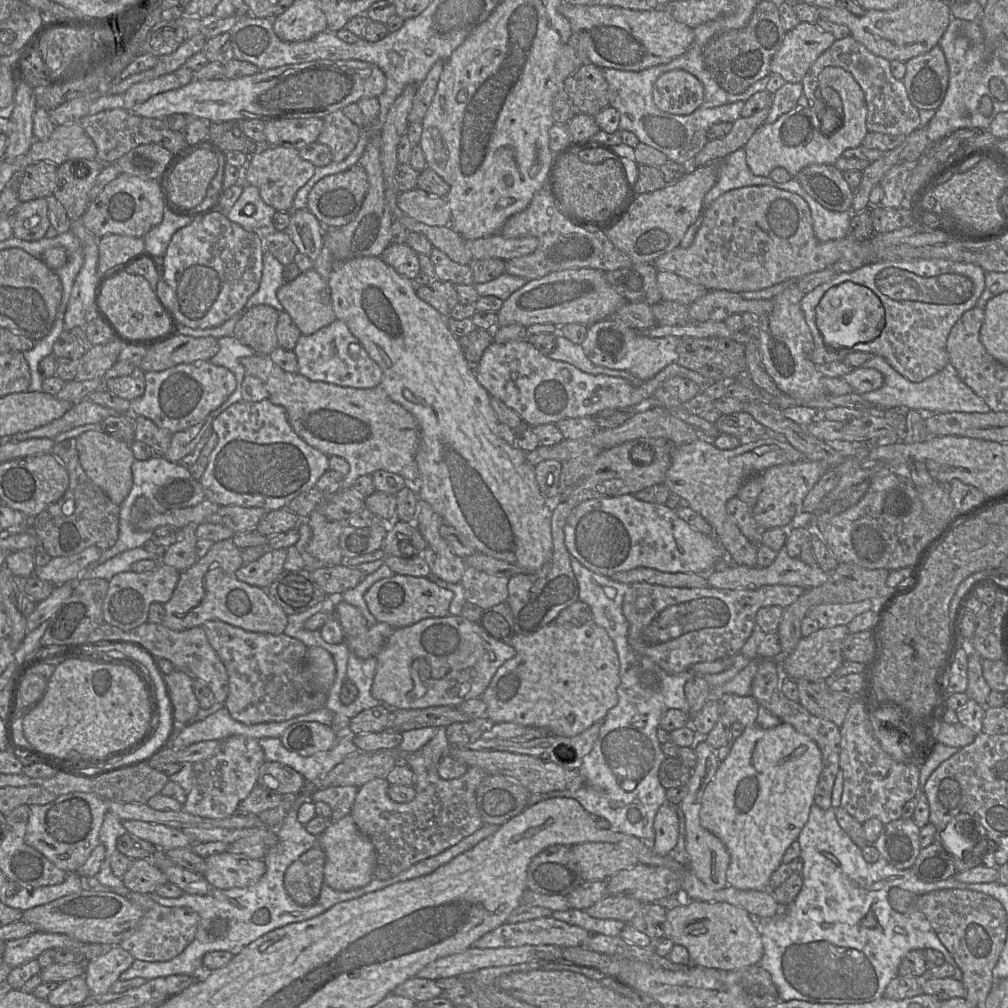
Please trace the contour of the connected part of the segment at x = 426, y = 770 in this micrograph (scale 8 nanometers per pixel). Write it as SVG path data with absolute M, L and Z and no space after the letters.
M438 727L437 734L419 750L406 755L406 765L415 775L413 785L416 796L407 803L398 803L388 796L390 784L386 779L376 778L358 788L350 815L359 831L368 837L376 851L374 878L386 880L409 869L416 863L438 855L454 846L463 838L470 836L484 823L476 802L476 790L487 773L479 767L469 767L464 775L457 779L444 780L437 771L440 759L448 755L450 744L446 735L446 727Z

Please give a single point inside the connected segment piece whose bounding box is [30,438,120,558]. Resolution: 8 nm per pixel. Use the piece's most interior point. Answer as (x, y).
(85, 516)

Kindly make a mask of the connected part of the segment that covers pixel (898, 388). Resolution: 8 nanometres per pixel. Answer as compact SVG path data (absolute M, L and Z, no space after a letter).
M874 356L862 367L876 369L884 377L884 383L879 389L861 394L865 400L878 409L906 407L922 413L987 413L991 411L987 403L959 378L956 370L949 363L941 371L922 382L908 380L880 356Z

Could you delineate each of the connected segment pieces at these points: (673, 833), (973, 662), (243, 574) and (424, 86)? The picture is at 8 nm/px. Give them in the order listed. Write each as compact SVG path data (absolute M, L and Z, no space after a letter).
M665 802L657 811L653 829L655 838L652 849L660 856L667 856L677 844L679 819L676 805Z
M961 636L962 643L959 645L968 656L968 687L966 693L970 699L986 707L991 689L983 676L982 658L973 648L971 639Z
M269 550L259 559L243 564L237 571L238 580L247 584L266 589L285 571L283 568L287 550Z
M441 60L435 62L426 78L417 86L412 107L407 116L408 124L422 122L435 95L443 63Z

